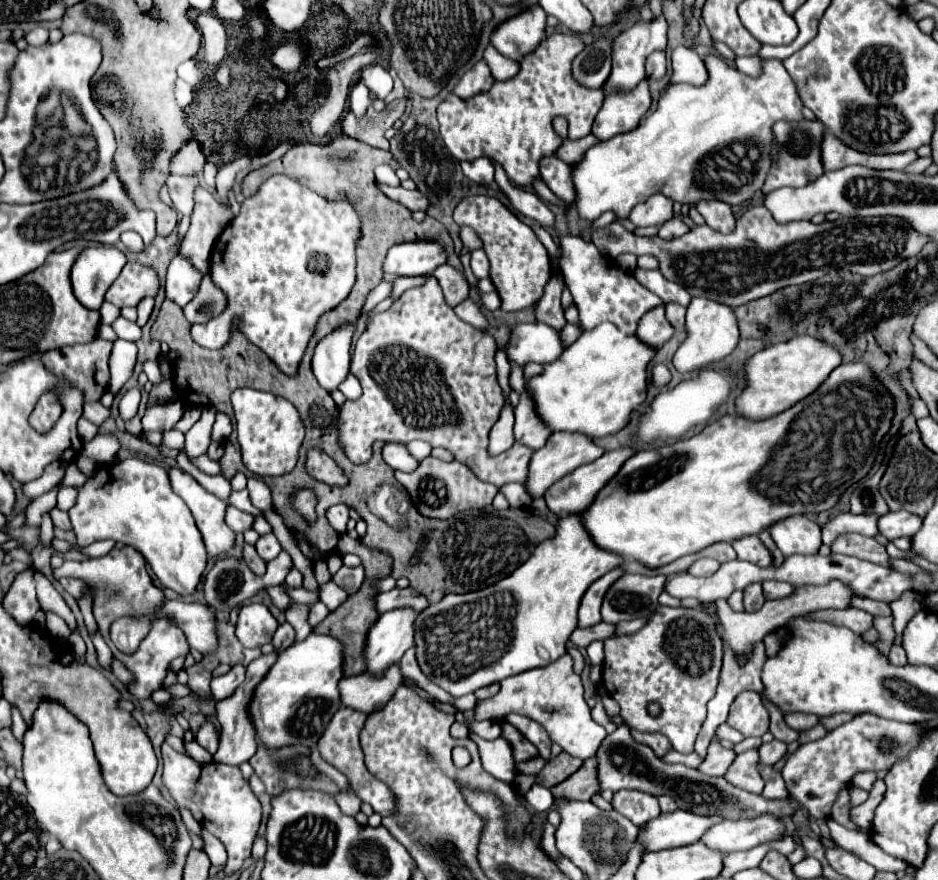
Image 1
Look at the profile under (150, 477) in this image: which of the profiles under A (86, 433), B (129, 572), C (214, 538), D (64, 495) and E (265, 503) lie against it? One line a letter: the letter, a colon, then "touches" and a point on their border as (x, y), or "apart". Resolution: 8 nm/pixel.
A: apart
B: touches (140, 553)
C: touches (189, 510)
D: touches (76, 500)
E: apart

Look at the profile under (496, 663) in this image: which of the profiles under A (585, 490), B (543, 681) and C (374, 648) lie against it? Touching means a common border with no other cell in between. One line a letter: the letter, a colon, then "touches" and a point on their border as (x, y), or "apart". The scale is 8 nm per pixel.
A: touches (568, 514)
B: touches (533, 668)
C: touches (414, 630)

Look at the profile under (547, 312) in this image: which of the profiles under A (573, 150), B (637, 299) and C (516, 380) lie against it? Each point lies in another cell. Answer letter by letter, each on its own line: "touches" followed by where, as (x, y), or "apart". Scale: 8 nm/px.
A: apart
B: touches (562, 277)
C: apart

